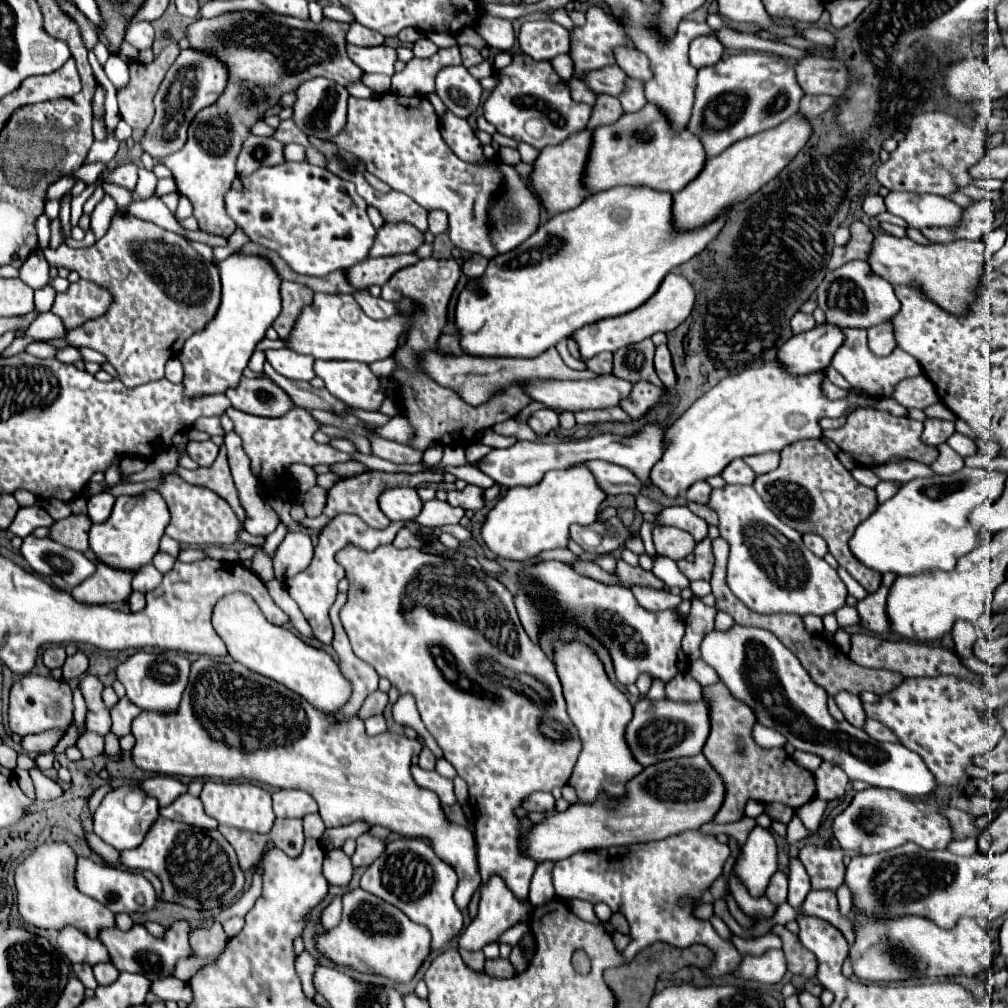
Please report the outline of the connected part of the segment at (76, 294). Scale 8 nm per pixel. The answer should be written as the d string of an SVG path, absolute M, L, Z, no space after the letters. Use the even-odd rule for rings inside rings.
M79 280L67 288L67 292L57 294L51 312L57 314L67 330L79 328L91 318L99 318L107 312L113 298L109 290L97 286L89 280Z

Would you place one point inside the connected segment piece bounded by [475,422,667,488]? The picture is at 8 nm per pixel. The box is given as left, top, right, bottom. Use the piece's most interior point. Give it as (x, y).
(525, 464)

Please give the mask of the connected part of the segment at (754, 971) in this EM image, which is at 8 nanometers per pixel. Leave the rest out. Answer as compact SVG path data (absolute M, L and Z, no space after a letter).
M767 950L761 956L743 954L743 960L739 962L733 976L761 984L777 984L785 972L787 968L783 950Z

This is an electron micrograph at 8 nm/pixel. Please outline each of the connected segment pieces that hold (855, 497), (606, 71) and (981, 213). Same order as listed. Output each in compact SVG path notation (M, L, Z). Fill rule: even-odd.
M803 440L787 446L787 450L781 452L781 464L777 470L761 474L755 478L755 490L763 498L763 502L775 512L775 516L797 530L799 534L819 534L829 544L829 552L835 556L835 560L871 594L881 586L881 574L875 570L869 570L863 566L853 552L849 550L849 540L855 532L855 528L871 516L879 502L873 488L867 488L851 476L851 472L837 460L837 456L831 452L831 448L821 440ZM833 492L839 496L839 506L829 508L823 494Z
M611 64L611 66L605 66L601 70L591 70L583 76L585 84L601 94L601 92L607 92L611 96L619 96L623 92L623 86L625 86L625 80L627 80L627 74L623 70L619 70L619 66Z
M989 198L975 200L963 210L961 218L961 238L965 240L983 240L987 232L993 230L995 208Z

